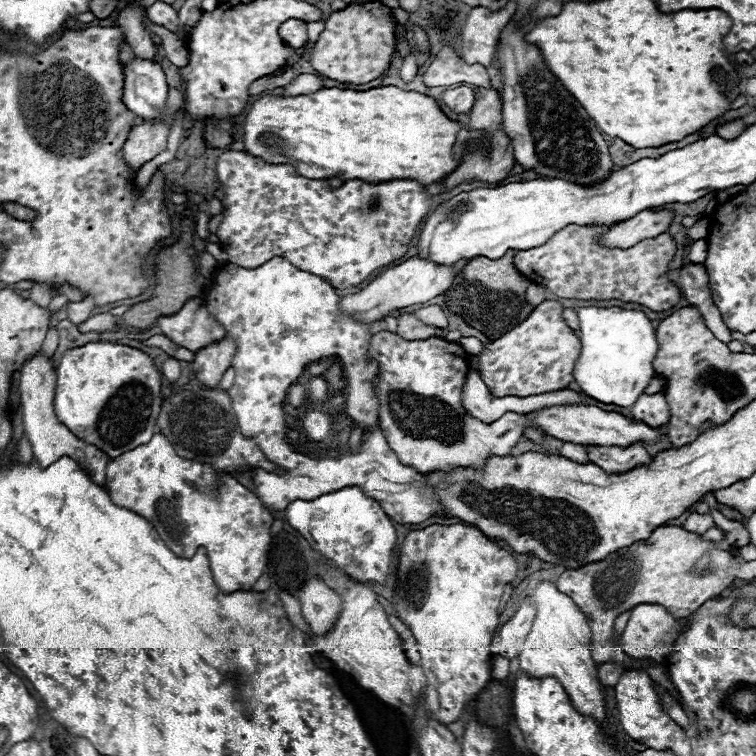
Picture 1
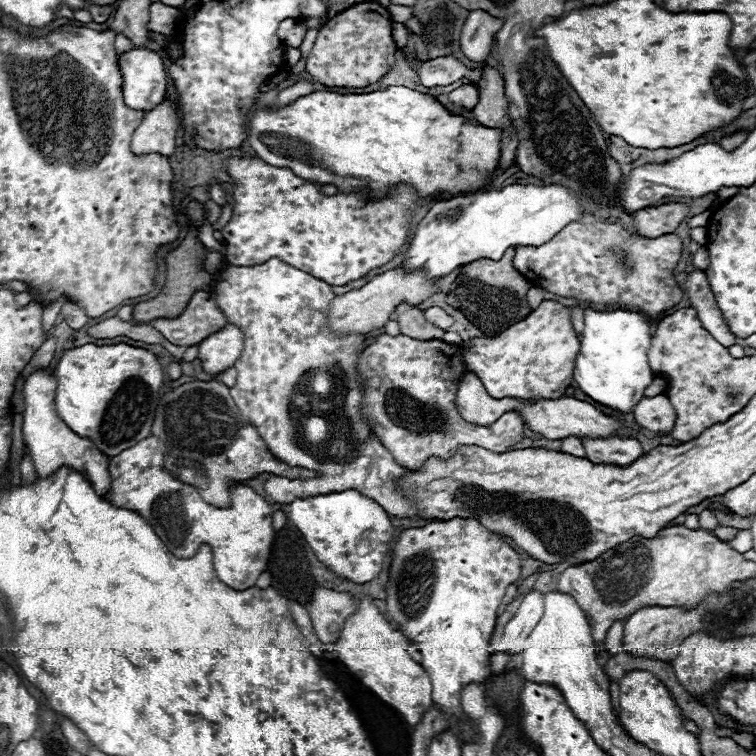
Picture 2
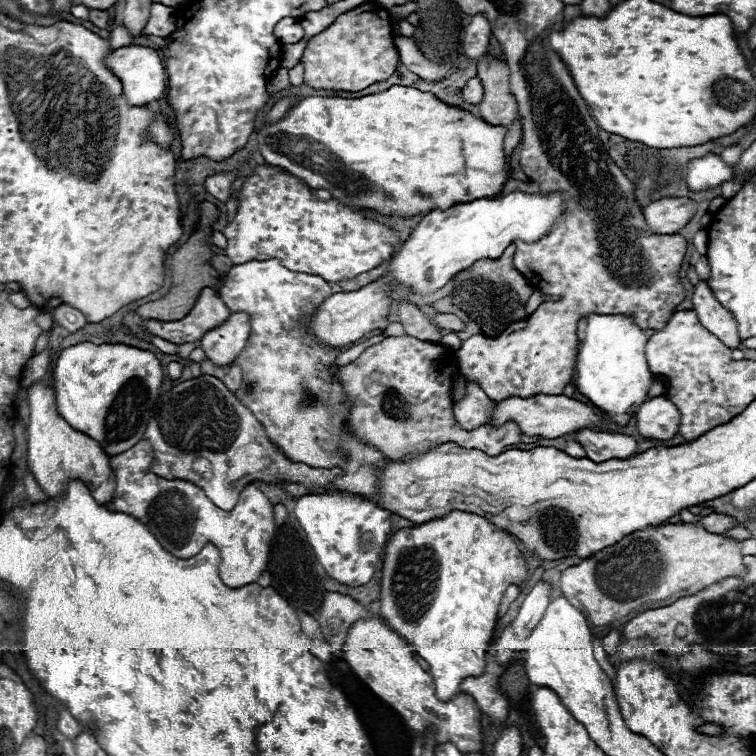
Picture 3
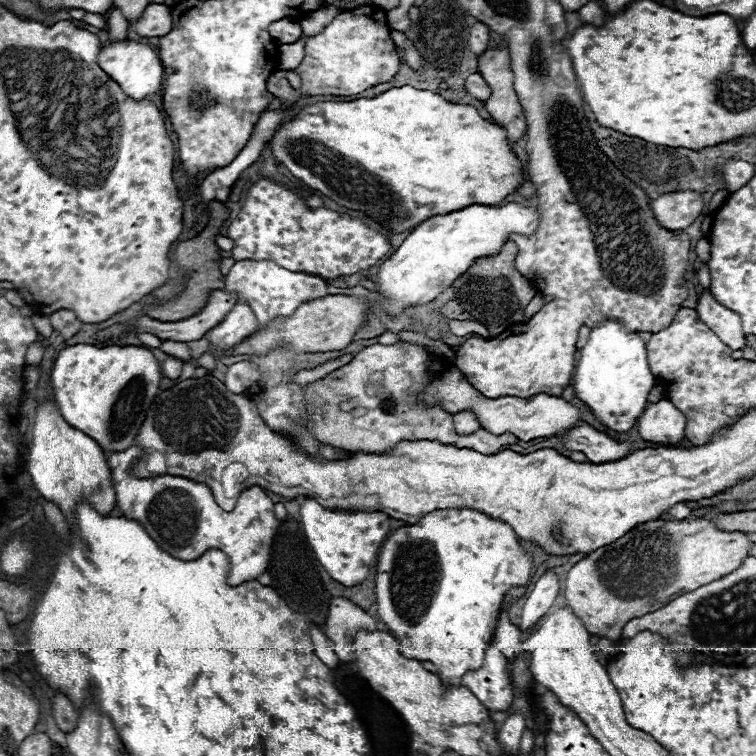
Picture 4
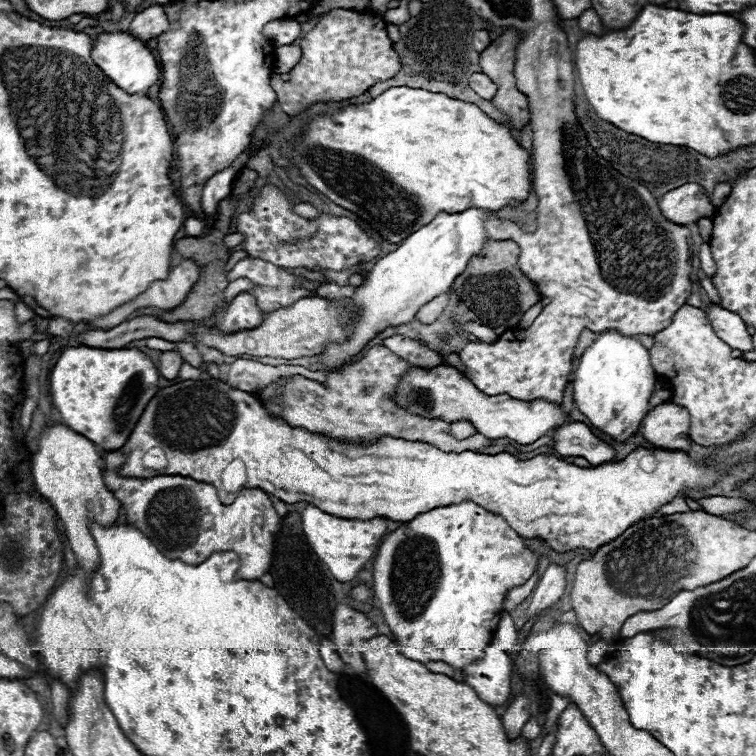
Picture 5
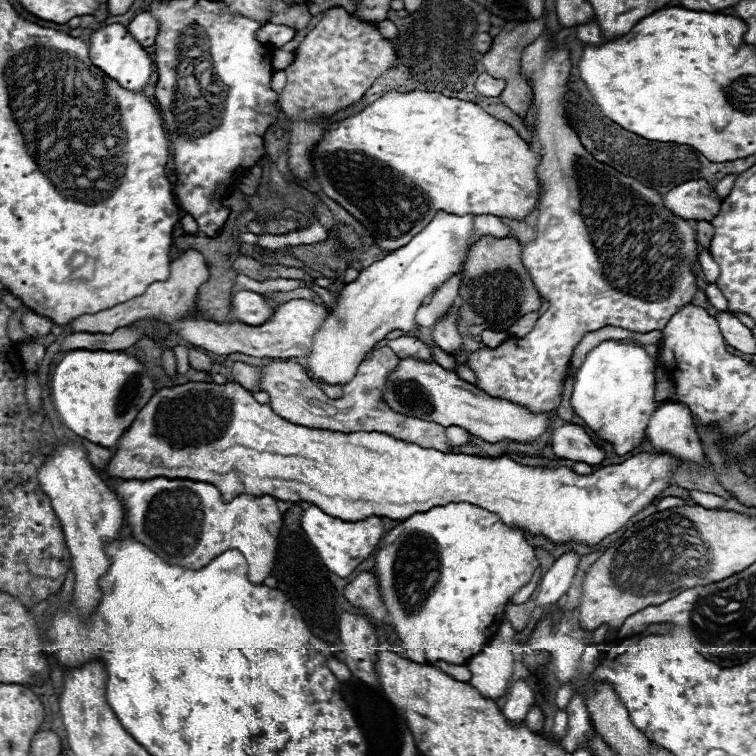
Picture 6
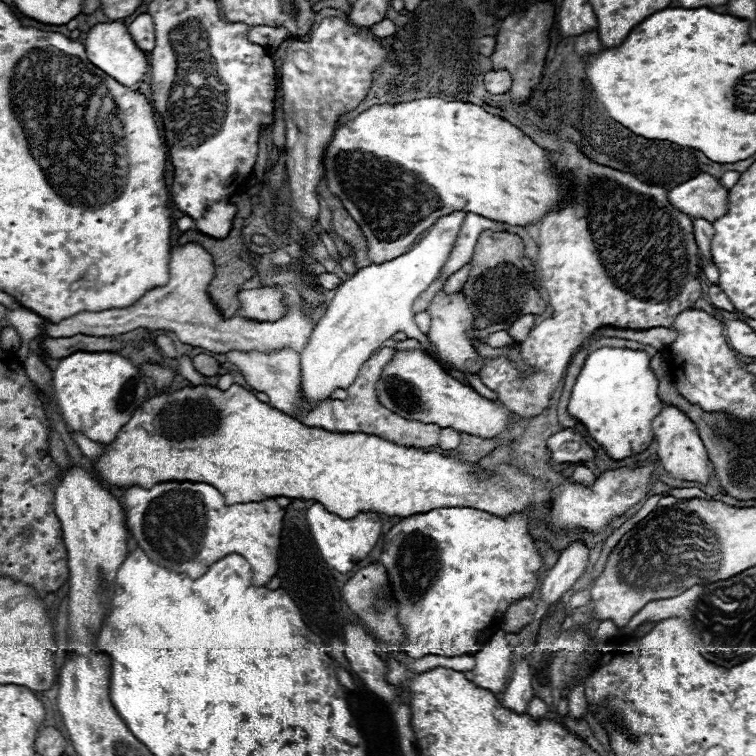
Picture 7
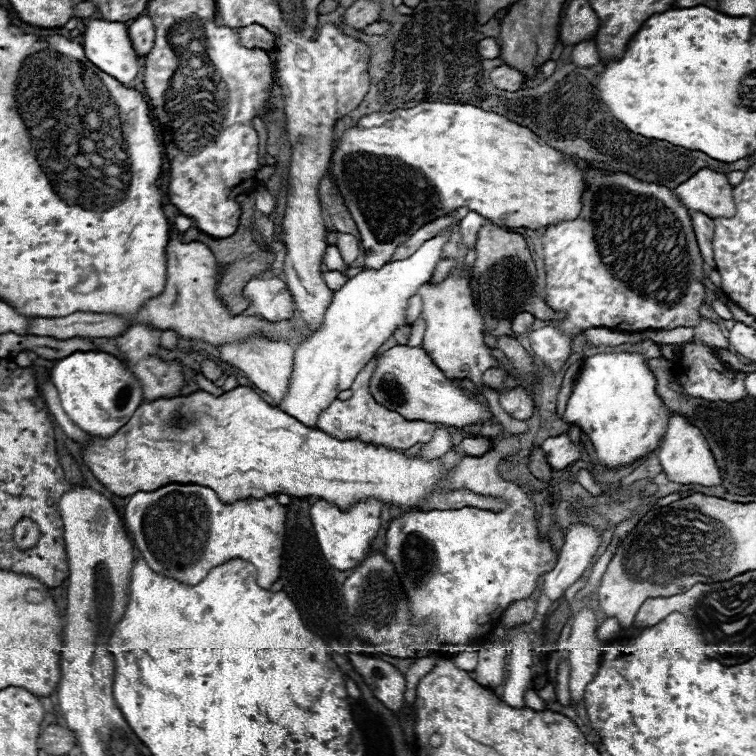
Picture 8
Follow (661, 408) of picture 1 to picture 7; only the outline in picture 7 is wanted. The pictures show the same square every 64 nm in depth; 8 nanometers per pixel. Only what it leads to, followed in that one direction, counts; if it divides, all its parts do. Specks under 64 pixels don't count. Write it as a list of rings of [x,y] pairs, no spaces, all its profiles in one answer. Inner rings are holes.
[[[664,406],[662,412],[652,420],[652,432],[654,432],[654,442],[656,442],[656,454],[666,472],[670,472],[676,478],[684,478],[684,480],[708,482],[710,460],[708,460],[706,448],[700,440],[700,434],[694,422],[690,422],[690,418],[682,414],[682,410],[678,410],[676,406]]]

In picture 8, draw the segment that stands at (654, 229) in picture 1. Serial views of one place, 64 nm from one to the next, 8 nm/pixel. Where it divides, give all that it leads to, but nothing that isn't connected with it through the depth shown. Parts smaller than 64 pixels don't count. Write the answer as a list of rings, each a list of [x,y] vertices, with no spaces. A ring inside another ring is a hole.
[[[702,168],[672,192],[690,212],[698,210],[702,214],[710,214],[710,218],[734,214],[732,186],[720,172]]]

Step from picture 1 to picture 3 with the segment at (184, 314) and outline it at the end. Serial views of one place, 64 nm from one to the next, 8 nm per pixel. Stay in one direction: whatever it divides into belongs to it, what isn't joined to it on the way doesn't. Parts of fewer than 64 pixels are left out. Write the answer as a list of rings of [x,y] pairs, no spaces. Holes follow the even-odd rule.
[[[204,288],[198,296],[192,310],[174,322],[162,322],[162,320],[144,320],[144,328],[154,332],[156,336],[174,342],[174,344],[186,344],[200,340],[206,332],[218,328],[226,318],[230,316],[226,304],[220,300],[216,290]]]

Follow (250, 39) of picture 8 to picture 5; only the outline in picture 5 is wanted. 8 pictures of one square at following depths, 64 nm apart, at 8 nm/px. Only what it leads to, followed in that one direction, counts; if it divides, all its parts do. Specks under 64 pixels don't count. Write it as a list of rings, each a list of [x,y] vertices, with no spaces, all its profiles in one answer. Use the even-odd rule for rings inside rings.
[[[274,20],[274,22],[268,22],[262,30],[262,34],[266,38],[272,38],[278,46],[284,46],[284,44],[292,44],[296,42],[300,36],[302,36],[302,28],[296,20]]]

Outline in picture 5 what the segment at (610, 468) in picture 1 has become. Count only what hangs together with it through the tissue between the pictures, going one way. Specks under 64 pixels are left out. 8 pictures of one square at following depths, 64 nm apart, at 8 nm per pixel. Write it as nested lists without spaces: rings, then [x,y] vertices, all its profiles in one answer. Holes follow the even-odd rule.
[[[572,422],[554,430],[554,450],[560,456],[584,456],[592,466],[610,462],[616,450],[600,440],[584,422]]]

